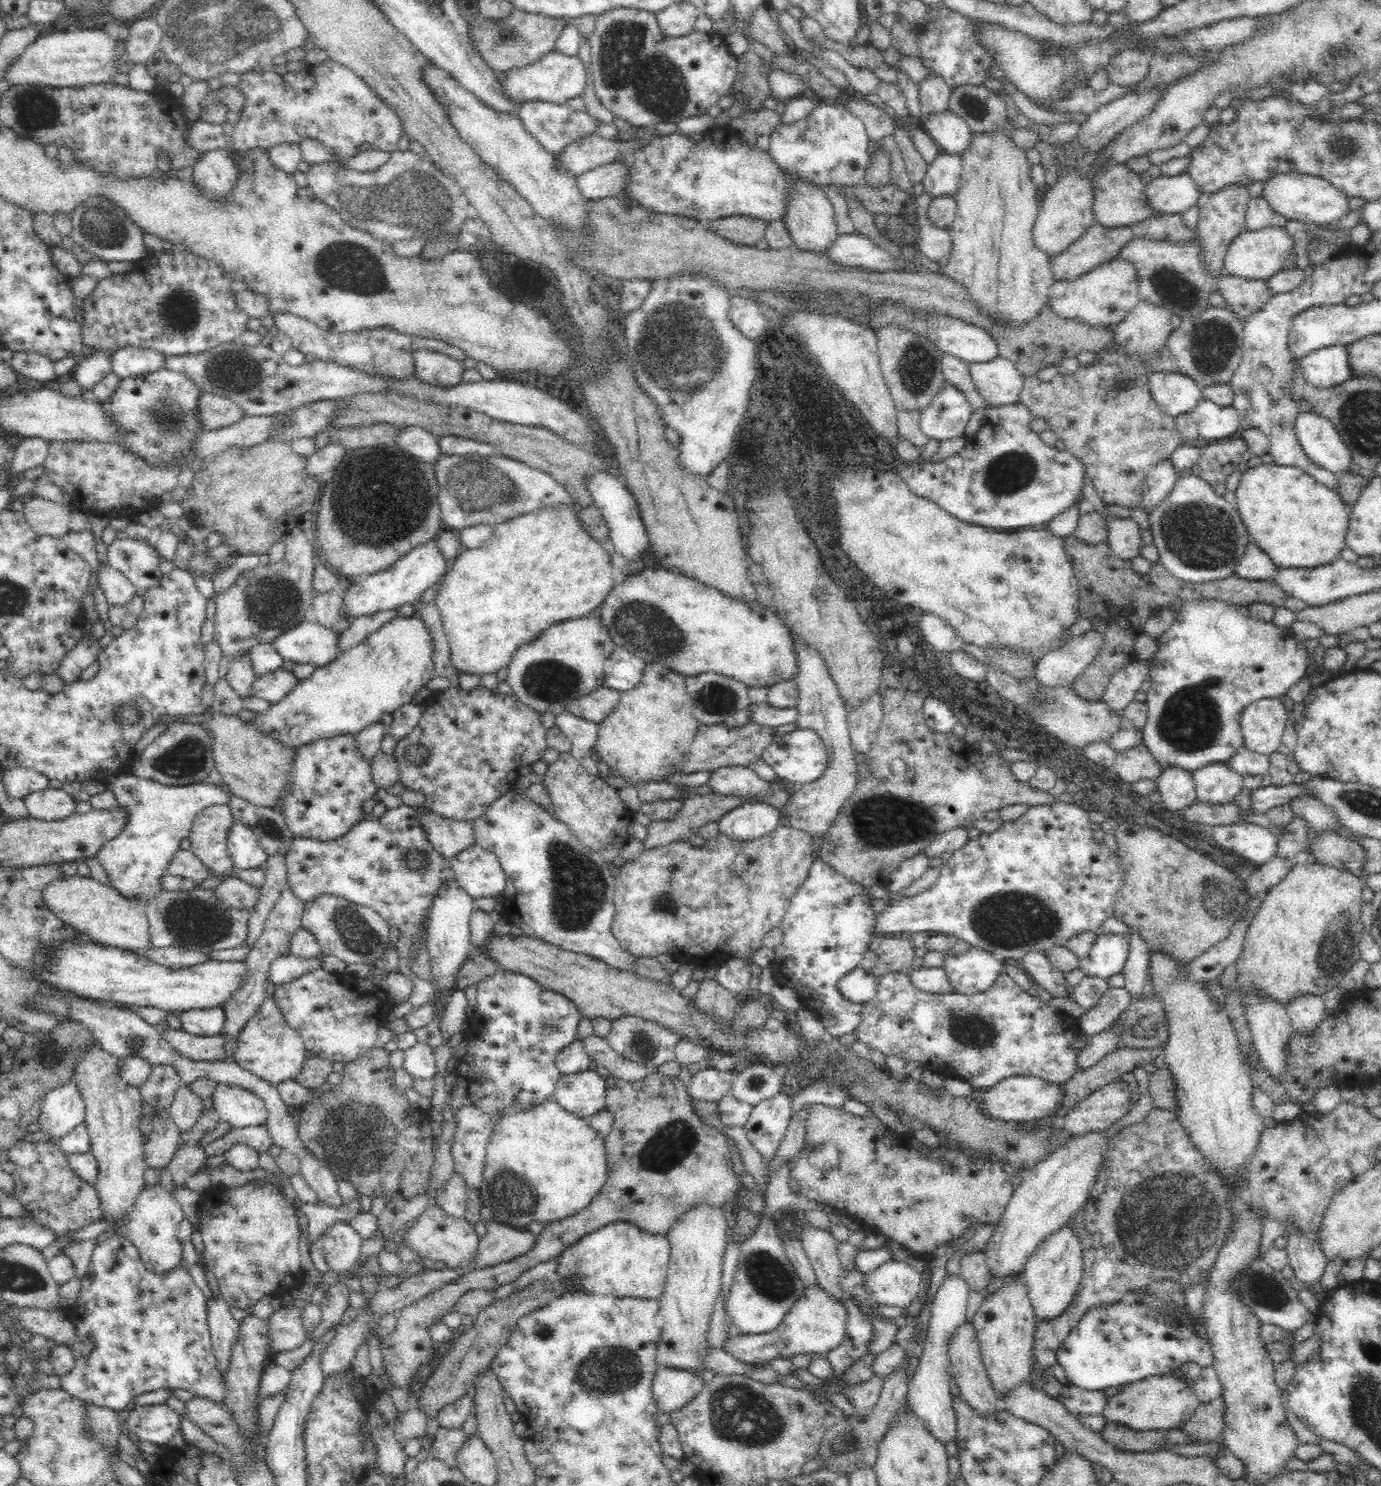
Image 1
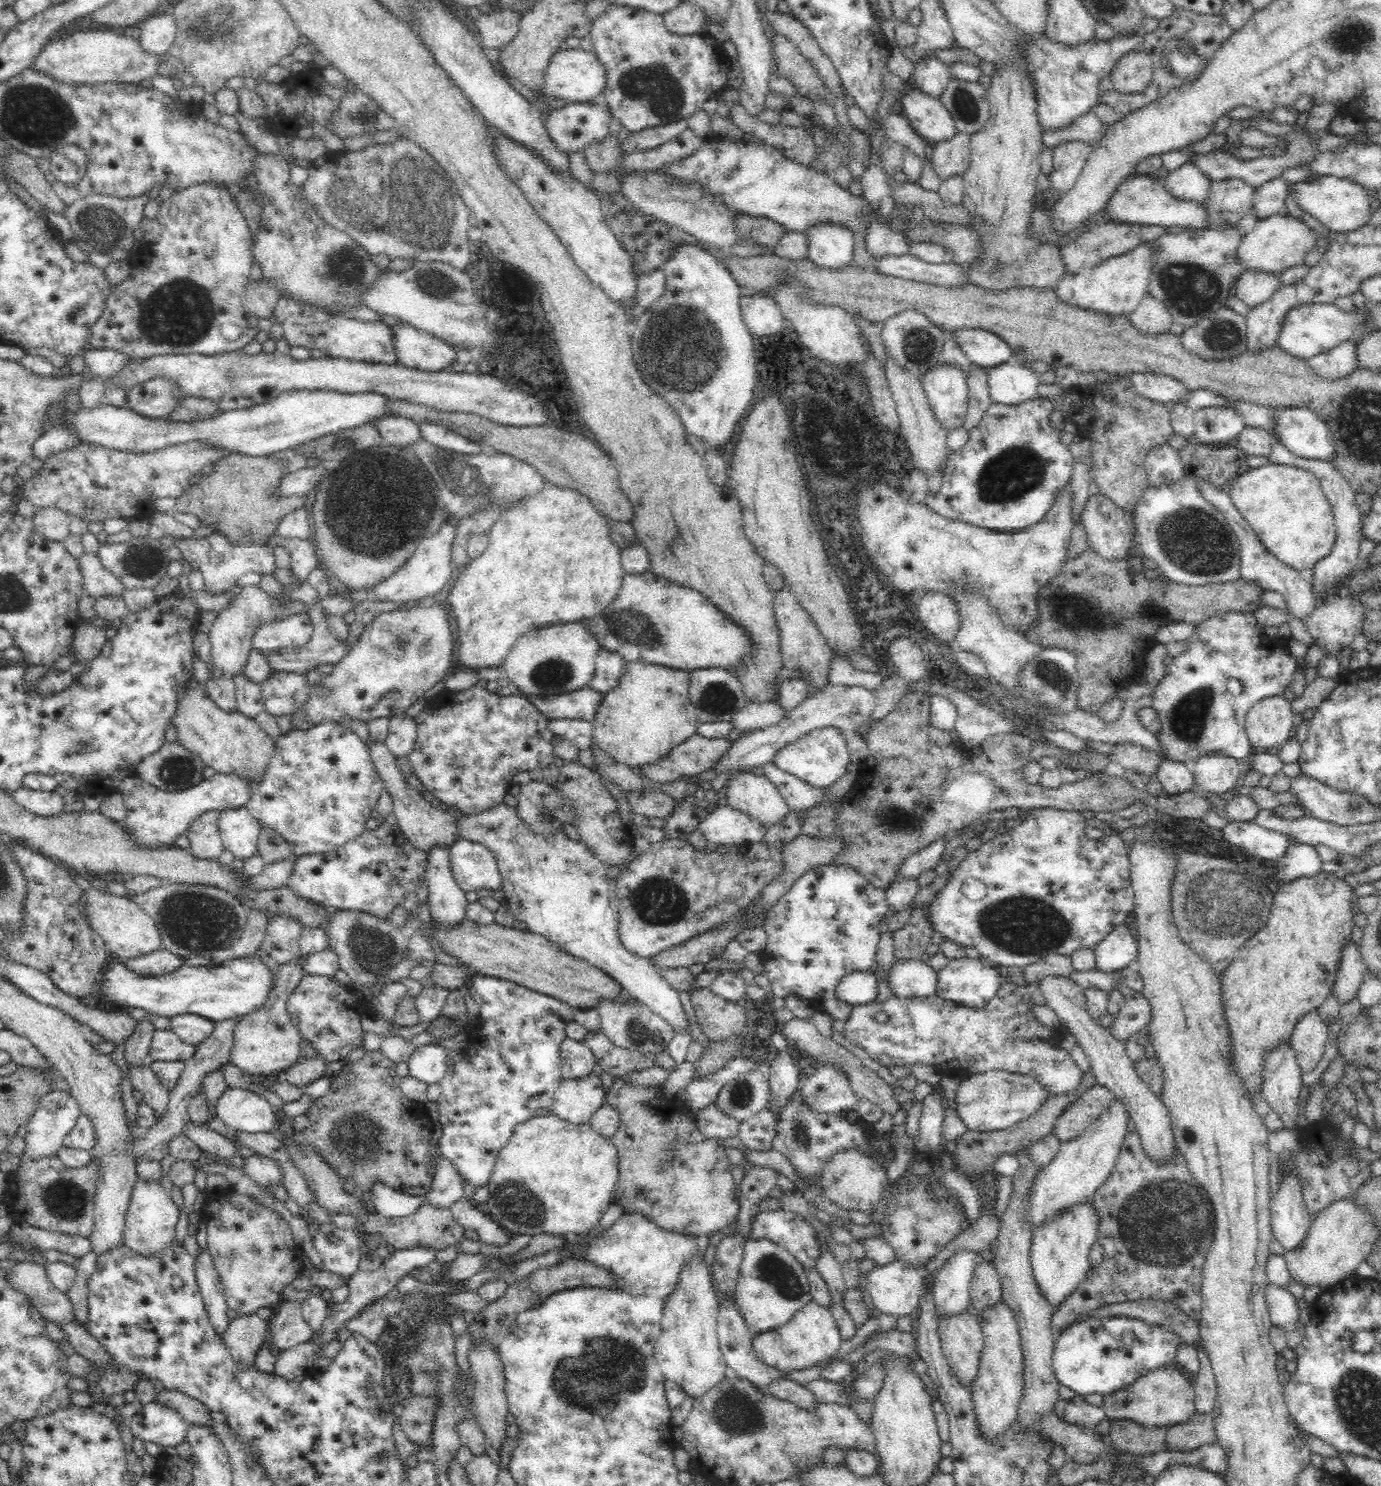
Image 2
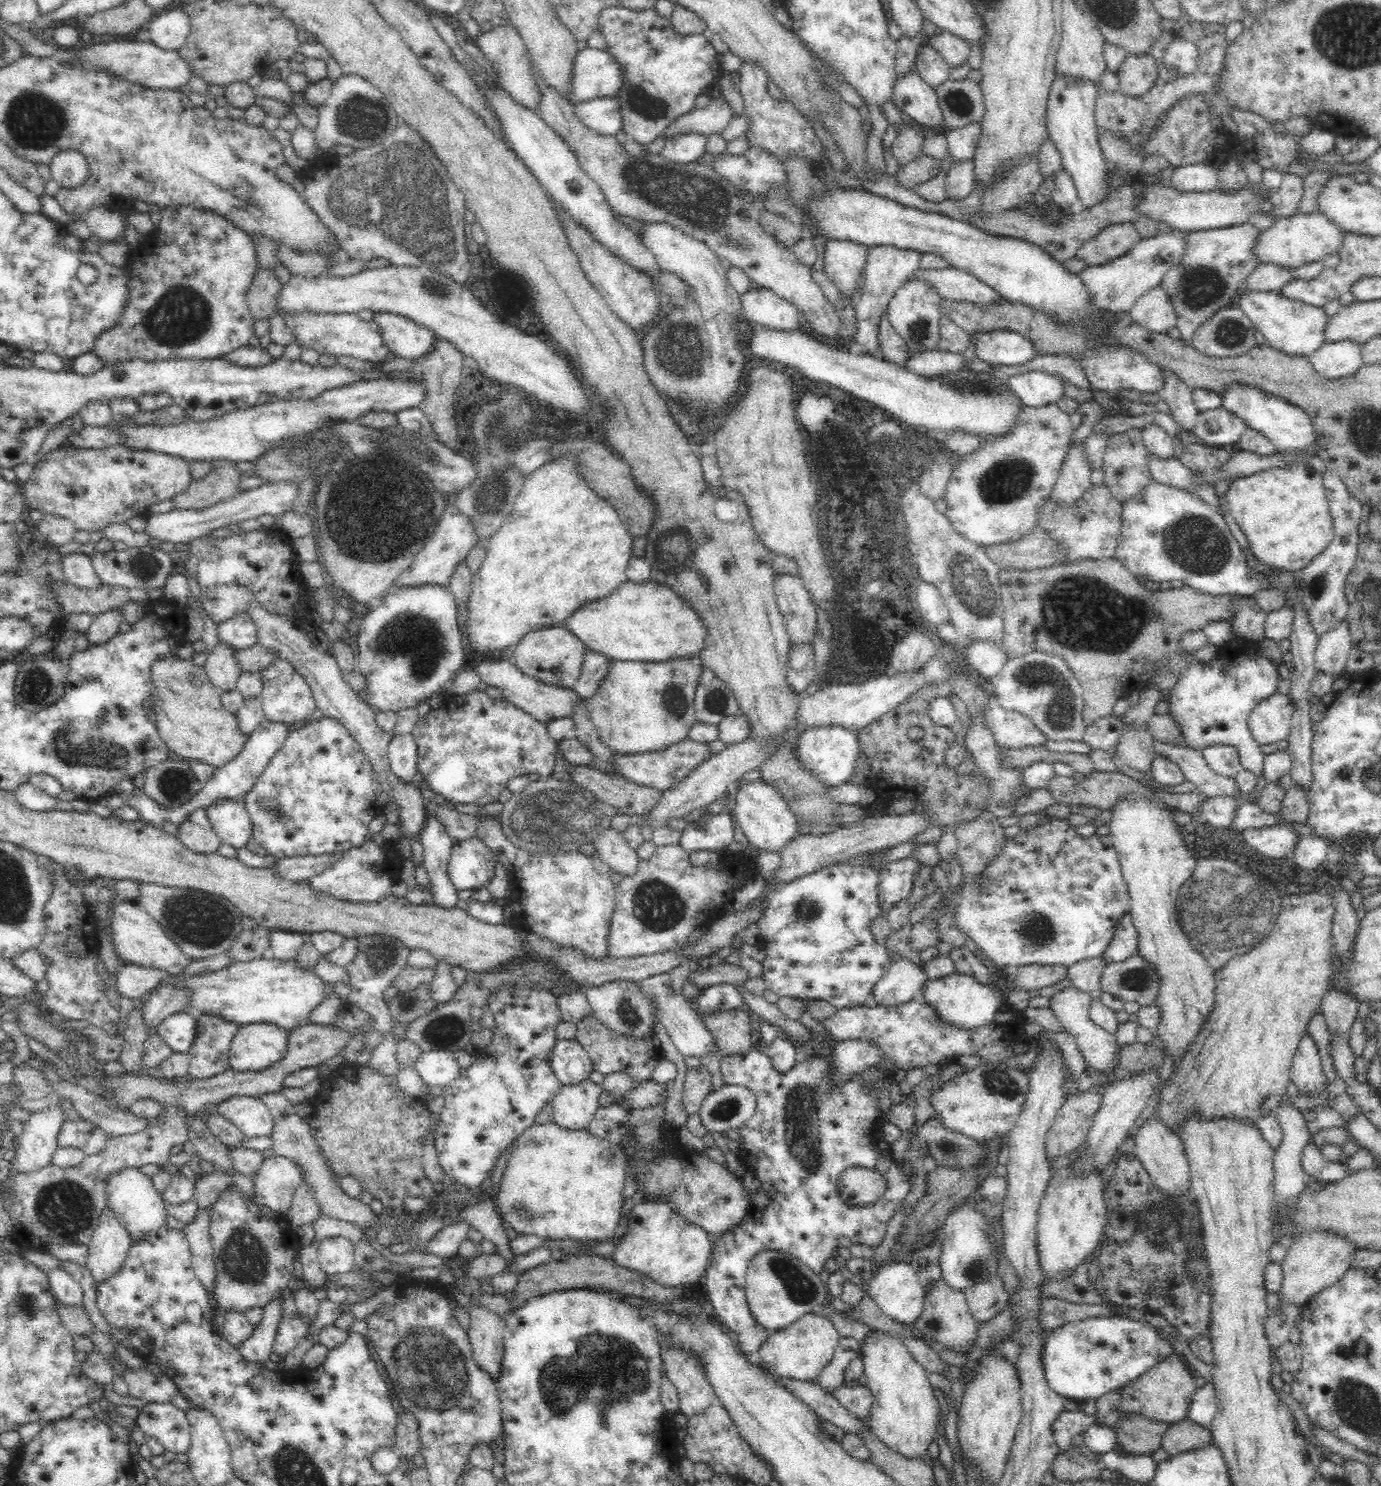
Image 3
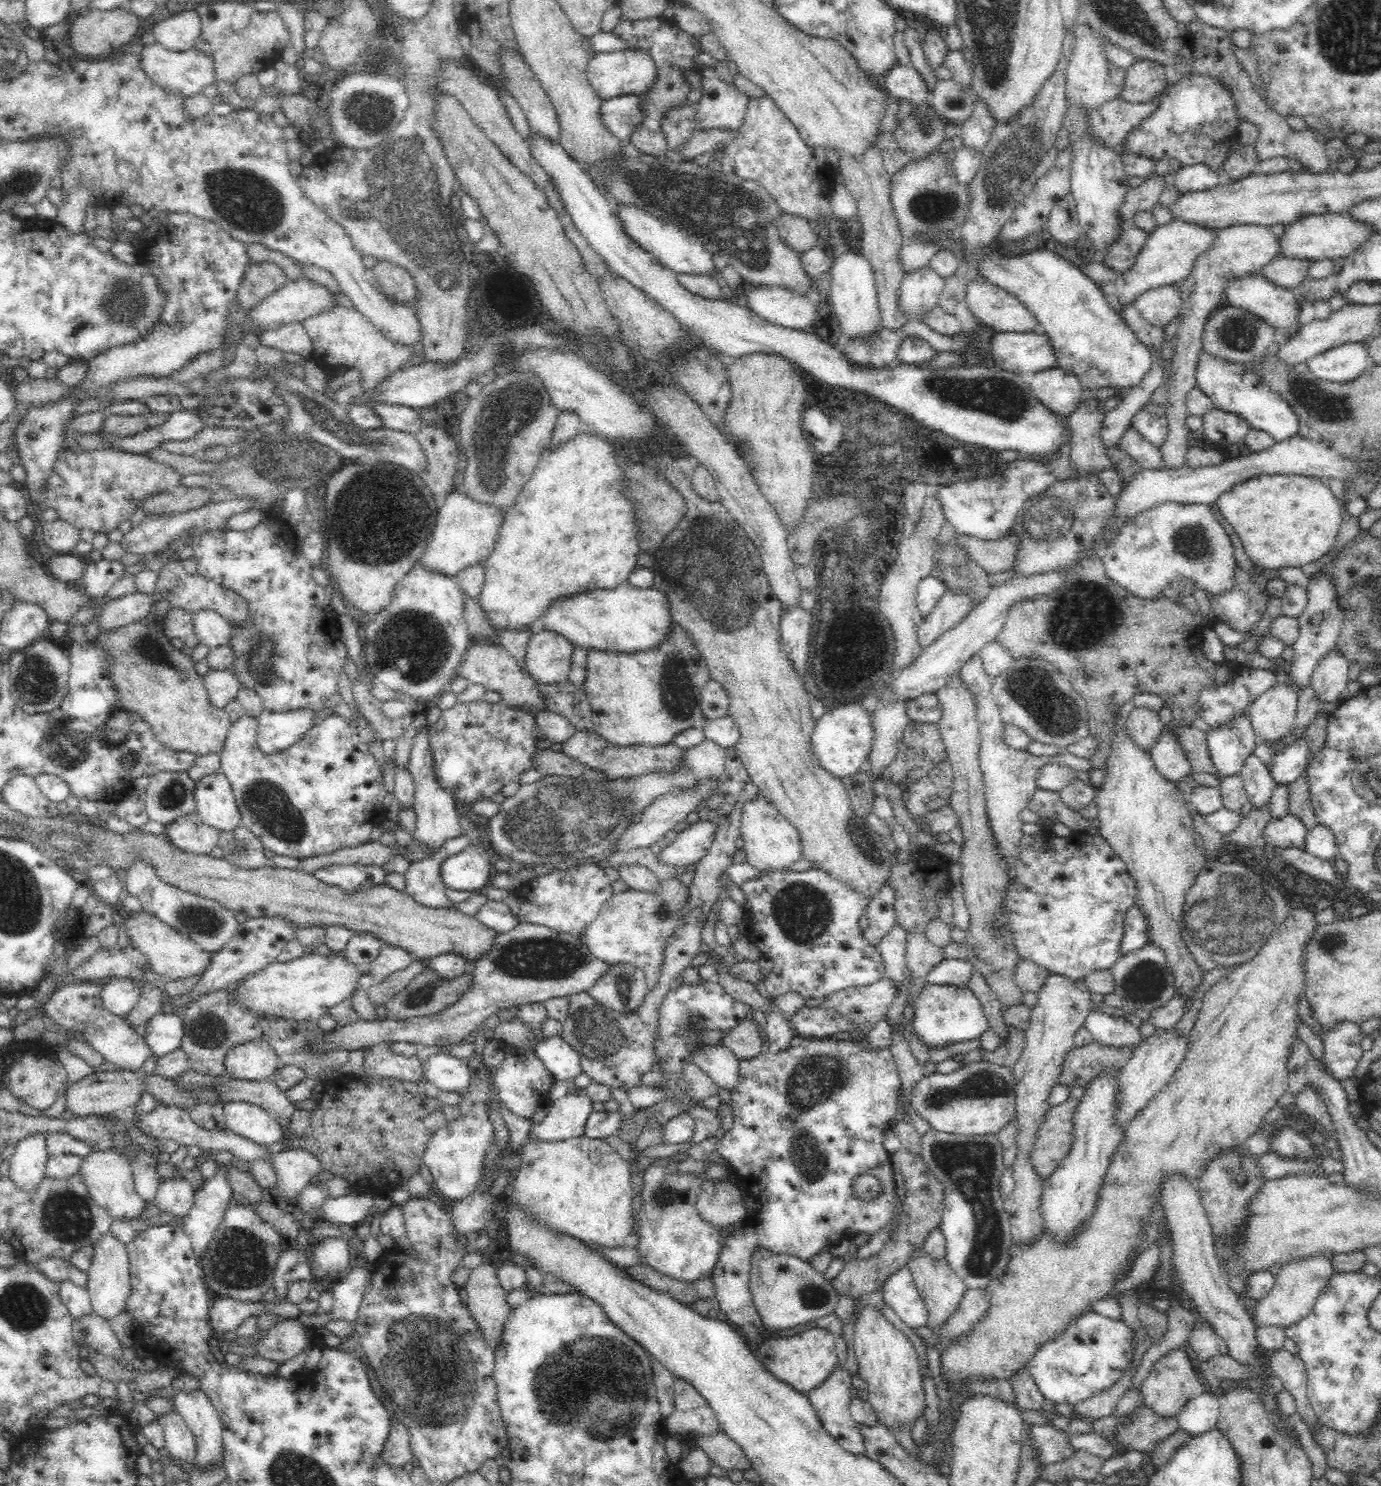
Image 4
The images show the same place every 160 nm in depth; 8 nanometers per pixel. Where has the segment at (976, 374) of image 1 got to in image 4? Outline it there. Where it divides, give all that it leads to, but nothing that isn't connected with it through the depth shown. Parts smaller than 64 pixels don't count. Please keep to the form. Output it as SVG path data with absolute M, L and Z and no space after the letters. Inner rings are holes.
M1057 366L1037 372L1029 385L1046 408L1066 416L1077 408L1085 390L1077 374Z

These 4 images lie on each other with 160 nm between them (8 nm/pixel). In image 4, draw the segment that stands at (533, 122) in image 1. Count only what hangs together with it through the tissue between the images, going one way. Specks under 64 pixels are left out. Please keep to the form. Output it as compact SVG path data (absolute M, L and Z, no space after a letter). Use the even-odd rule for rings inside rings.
M632 94L604 101L601 105L604 127L621 141L630 141L636 128L646 120L641 104L642 96Z

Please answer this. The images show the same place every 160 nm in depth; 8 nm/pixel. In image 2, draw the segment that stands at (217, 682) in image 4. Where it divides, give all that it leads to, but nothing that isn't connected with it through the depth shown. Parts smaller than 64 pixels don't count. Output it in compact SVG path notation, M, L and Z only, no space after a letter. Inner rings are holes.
M246 586L237 595L237 597L233 596L228 608L221 610L208 632L211 644L210 658L214 662L214 670L220 671L223 676L232 678L243 672L250 654L250 638L254 630L262 624L284 618L286 614L280 606L283 599L269 596L264 590L260 590L259 586Z

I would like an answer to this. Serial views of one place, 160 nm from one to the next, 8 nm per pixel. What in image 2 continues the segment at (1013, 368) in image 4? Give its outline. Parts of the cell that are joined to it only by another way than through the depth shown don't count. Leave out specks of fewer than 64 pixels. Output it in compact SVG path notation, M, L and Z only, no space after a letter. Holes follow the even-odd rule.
M961 328L954 332L956 343L971 363L985 369L1012 361L1013 348L990 330Z

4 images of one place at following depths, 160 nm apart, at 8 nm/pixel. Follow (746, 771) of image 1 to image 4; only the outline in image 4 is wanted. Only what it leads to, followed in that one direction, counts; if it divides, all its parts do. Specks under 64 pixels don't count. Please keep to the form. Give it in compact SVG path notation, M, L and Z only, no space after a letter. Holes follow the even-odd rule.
M764 796L744 804L740 832L747 862L759 872L792 870L791 867L801 858L802 841L797 829Z

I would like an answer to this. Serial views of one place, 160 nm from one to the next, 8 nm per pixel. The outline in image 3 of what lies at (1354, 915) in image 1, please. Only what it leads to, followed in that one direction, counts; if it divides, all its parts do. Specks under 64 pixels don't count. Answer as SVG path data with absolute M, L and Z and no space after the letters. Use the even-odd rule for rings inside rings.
M1319 887L1318 892L1294 894L1281 898L1281 910L1270 936L1215 971L1214 1004L1201 1032L1181 1057L1179 1066L1160 1089L1160 1101L1152 1117L1179 1134L1181 1126L1192 1117L1198 1119L1238 1119L1250 1125L1272 1111L1286 1095L1291 1082L1292 1062L1307 1032L1308 1022L1319 1012L1322 997L1328 991L1334 951L1334 903L1331 889Z

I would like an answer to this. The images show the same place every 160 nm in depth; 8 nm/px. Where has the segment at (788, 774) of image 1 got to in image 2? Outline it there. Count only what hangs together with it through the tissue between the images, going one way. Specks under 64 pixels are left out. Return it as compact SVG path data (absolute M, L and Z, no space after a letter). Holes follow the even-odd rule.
M824 727L811 730L808 734L798 740L787 744L782 750L776 753L773 763L794 776L817 786L818 788L829 787L847 771L847 766L852 764L848 750L847 740L843 732L834 727Z

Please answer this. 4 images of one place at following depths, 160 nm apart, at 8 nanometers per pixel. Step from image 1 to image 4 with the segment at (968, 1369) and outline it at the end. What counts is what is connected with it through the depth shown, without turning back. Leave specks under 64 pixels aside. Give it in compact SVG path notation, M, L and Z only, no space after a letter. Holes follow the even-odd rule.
M916 1246L912 1250L910 1258L906 1260L906 1267L908 1267L908 1272L912 1275L912 1280L927 1306L929 1312L927 1327L929 1329L938 1328L956 1310L956 1306L960 1305L967 1289L964 1281L951 1270L945 1257L932 1258L931 1254L927 1254L923 1250L923 1246Z

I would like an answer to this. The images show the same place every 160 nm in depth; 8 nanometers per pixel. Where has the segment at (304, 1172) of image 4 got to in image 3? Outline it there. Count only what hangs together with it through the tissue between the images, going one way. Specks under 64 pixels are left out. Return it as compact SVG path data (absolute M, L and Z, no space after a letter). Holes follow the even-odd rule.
M284 1156L266 1159L253 1178L257 1205L264 1205L283 1215L291 1207L295 1190L305 1184L300 1165Z

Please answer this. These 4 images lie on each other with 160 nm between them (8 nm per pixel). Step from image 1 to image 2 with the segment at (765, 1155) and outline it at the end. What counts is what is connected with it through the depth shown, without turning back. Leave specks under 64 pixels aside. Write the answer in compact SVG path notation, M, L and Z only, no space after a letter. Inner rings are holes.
M791 1048L782 1052L778 1051L769 1063L769 1094L772 1095L773 1103L771 1108L782 1108L797 1090L801 1065L793 1060L792 1053ZM762 1109L758 1114L739 1124L738 1137L750 1151L768 1151L774 1138L776 1111Z

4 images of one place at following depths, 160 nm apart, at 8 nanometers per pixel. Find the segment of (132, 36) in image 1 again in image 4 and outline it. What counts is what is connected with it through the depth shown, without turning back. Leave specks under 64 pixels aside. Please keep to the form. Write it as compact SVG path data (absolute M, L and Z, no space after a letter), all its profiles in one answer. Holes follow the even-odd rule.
M184 10L154 24L155 42L170 51L184 52L195 46L201 31L201 18L195 10Z

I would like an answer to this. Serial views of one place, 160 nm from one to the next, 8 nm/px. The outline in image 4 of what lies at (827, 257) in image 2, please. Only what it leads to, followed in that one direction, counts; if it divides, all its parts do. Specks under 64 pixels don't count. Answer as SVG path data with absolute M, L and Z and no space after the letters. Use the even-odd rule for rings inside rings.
M846 252L834 260L830 269L830 309L834 312L838 328L851 340L868 342L884 330L878 306L875 276L868 259L856 252Z

